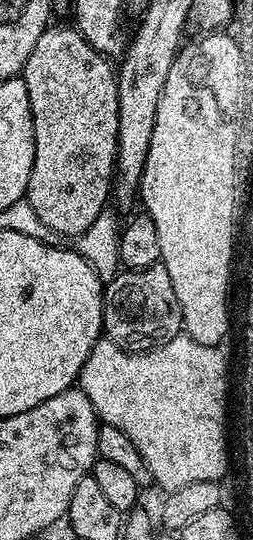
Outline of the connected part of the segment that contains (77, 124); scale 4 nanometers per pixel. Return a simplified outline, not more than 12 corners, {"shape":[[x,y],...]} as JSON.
{"shape":[[74,26],[23,66],[25,198],[78,237],[112,198],[119,80]]}

